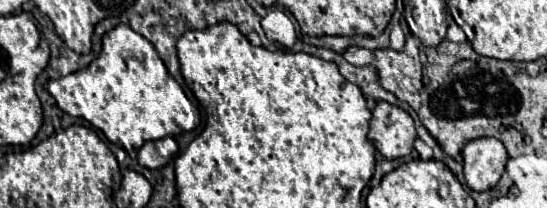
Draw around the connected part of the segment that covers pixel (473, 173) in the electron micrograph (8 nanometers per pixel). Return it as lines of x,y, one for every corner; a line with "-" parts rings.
494,137
474,139
464,145
464,181
472,191
492,189
504,173
508,153
502,141

